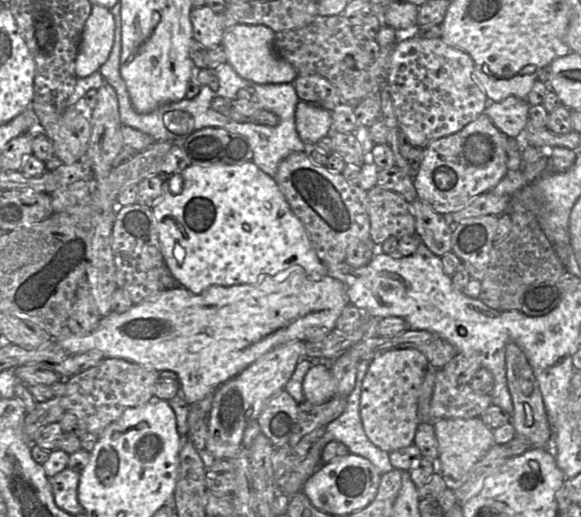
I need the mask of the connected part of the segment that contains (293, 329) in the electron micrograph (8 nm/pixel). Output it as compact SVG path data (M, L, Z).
M294 266L263 282L245 286L212 286L194 294L182 286L163 290L154 298L132 305L125 313L110 311L101 317L96 329L87 336L77 336L68 329L56 338L69 355L98 350L106 358L119 358L157 372L172 371L178 375L180 390L191 405L234 378L260 356L274 347L291 342L315 342L335 328L345 306L350 303L345 284L329 275L308 275Z

